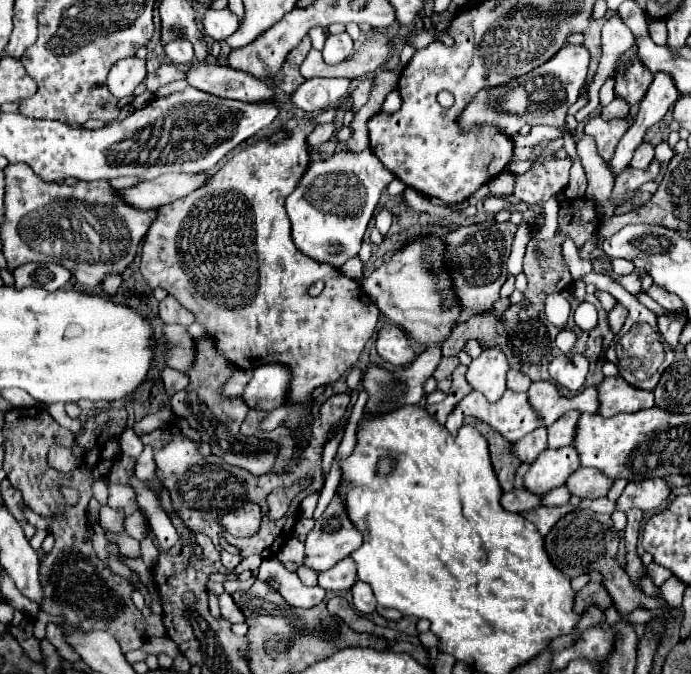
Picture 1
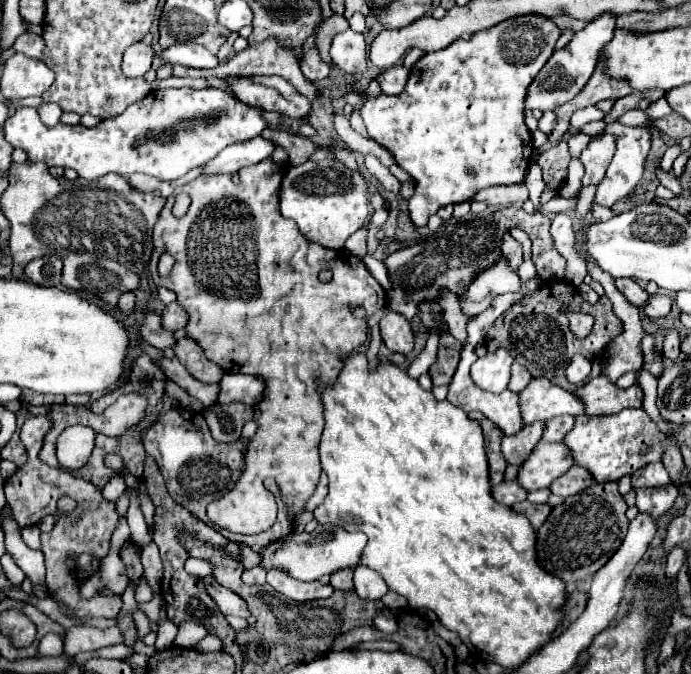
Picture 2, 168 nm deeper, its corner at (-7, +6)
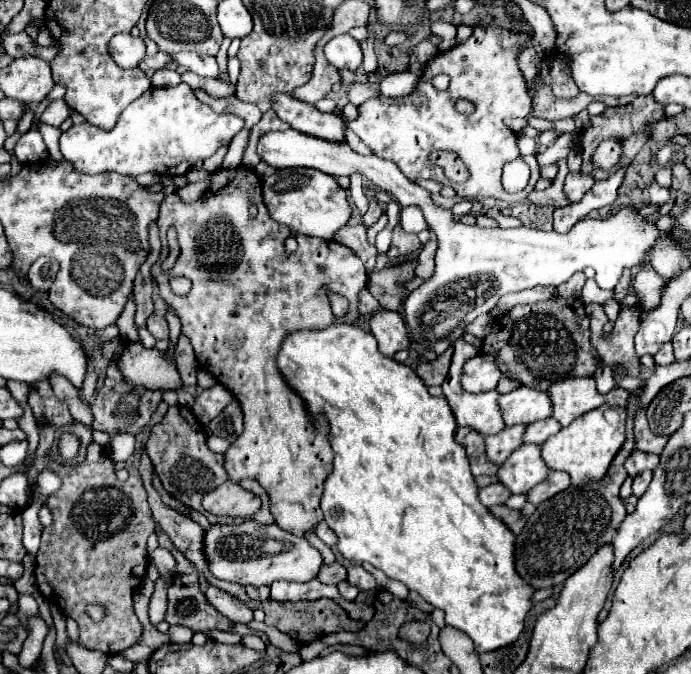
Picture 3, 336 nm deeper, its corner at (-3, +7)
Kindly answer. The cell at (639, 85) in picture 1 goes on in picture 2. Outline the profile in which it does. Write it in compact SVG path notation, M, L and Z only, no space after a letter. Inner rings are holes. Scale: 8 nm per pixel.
M652 89L652 91L644 91L644 93L640 93L640 91L632 91L630 95L626 95L626 97L620 97L616 103L614 103L614 107L610 109L610 113L606 115L606 123L612 123L612 121L616 121L624 111L628 111L628 109L646 109L654 99L660 99L664 95L664 91L662 89Z

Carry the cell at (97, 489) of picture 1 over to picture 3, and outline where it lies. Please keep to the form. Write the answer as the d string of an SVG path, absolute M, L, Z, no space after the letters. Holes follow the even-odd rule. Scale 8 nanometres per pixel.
M208 586L208 592L206 592L206 598L208 602L220 612L224 614L226 618L230 618L232 622L242 622L242 624L248 624L252 622L252 610L248 606L244 606L240 600L236 600L234 596L230 596L228 592L222 592L214 586Z

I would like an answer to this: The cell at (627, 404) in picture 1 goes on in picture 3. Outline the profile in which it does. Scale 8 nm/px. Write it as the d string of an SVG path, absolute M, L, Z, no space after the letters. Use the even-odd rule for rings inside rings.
M564 378L548 388L548 398L552 400L552 418L568 426L574 418L602 404L626 406L628 392L614 386L608 394L600 394L594 378Z

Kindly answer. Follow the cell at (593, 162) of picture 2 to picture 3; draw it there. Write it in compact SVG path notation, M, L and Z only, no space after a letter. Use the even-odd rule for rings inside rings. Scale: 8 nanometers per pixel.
M570 172L564 182L564 196L574 204L582 200L582 196L592 188L594 178L592 174L582 174L582 172Z

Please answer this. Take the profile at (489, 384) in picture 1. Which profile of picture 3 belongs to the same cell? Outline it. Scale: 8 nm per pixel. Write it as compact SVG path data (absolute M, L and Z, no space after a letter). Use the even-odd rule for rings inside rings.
M476 354L464 364L460 384L466 392L486 392L496 388L500 376L502 372L492 354Z

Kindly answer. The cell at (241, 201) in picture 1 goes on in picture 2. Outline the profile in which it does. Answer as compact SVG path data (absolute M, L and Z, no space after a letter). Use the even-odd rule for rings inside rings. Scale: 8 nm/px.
M272 157L252 165L252 167L244 167L238 171L238 177L240 177L240 183L234 185L232 177L214 177L214 175L200 175L196 177L194 181L182 185L176 189L176 193L188 193L192 203L190 203L190 209L184 217L176 219L172 215L172 205L174 205L174 195L168 197L166 201L166 207L162 209L156 225L154 225L154 235L152 235L152 243L154 243L154 251L152 251L152 257L150 257L150 273L152 273L152 279L158 287L166 287L170 291L174 291L178 295L178 301L180 305L190 313L190 321L186 325L186 333L188 337L196 339L198 345L204 349L204 355L210 359L210 361L216 361L226 373L248 373L248 375L260 375L264 377L266 381L266 393L264 393L264 399L254 407L254 419L258 423L258 431L256 435L252 437L250 445L248 445L248 451L246 451L246 467L244 467L244 477L274 477L276 483L280 485L280 491L282 491L282 499L286 501L286 505L290 507L290 515L292 519L302 511L304 507L304 501L312 495L316 483L318 483L318 477L322 473L322 467L320 467L320 455L318 455L318 445L320 445L320 437L322 437L322 431L324 431L324 405L322 405L322 389L320 385L332 385L342 369L342 363L348 355L352 355L354 351L358 351L362 345L366 345L368 341L368 317L380 309L386 307L386 291L378 285L378 281L368 273L366 265L362 263L360 257L354 257L352 253L348 253L346 249L342 251L332 251L332 249L324 249L322 245L316 245L312 241L308 241L306 237L302 237L302 233L296 229L296 223L294 221L288 221L286 217L282 217L280 213L280 185L282 185L282 177L286 173L288 167L276 163ZM162 251L168 251L176 263L170 271L168 277L160 277L158 273L158 259L162 255ZM322 269L330 269L334 275L332 275L332 281L330 283L320 283L318 281L318 273ZM356 307L362 307L366 309L366 317L364 319L358 319L354 317L354 309Z

